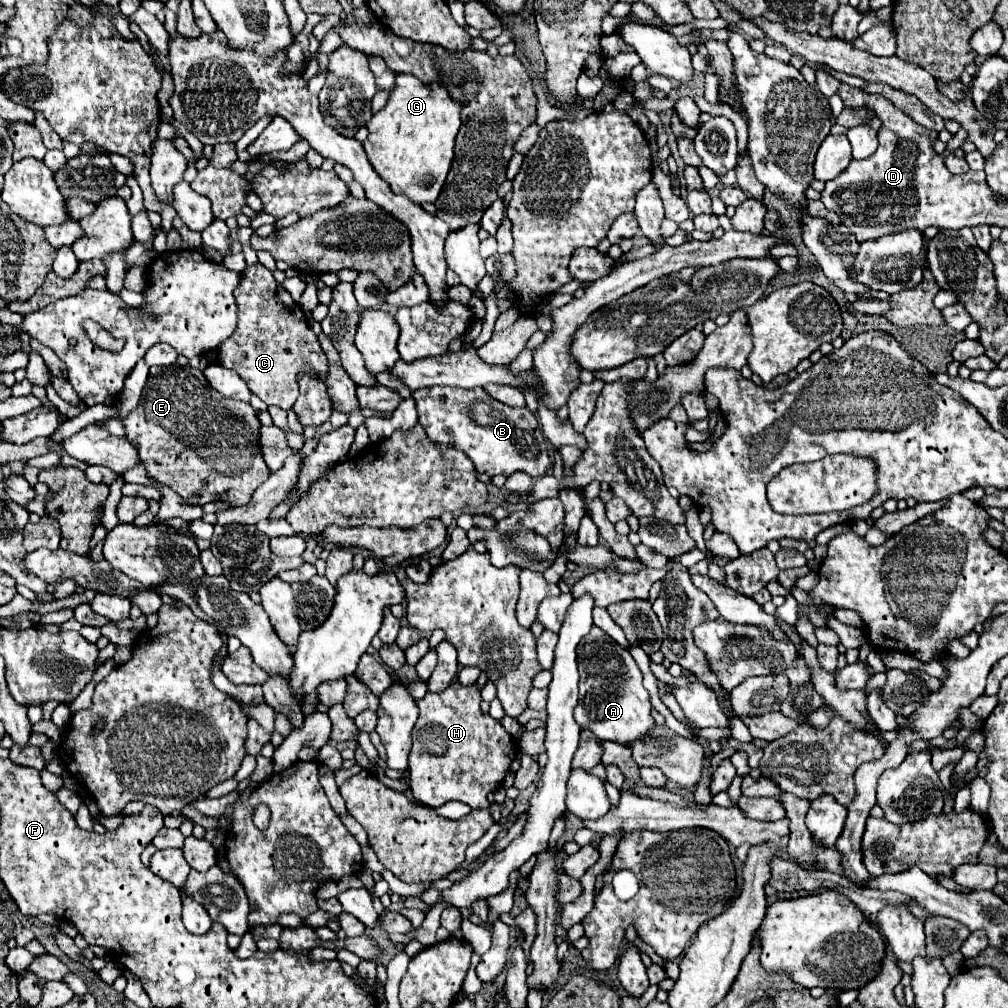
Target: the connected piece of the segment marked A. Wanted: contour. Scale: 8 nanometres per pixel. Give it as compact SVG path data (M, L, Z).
M593 625L591 633L577 645L577 663L579 663L579 705L577 705L577 723L581 729L591 731L597 739L615 741L625 747L633 747L637 741L643 741L655 727L655 719L651 715L649 693L643 687L643 675L629 655L625 647L615 643L603 629Z

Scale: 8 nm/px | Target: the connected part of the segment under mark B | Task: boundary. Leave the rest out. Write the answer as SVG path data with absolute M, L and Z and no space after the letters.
M445 385L417 389L413 399L417 401L419 423L435 447L441 451L449 447L463 451L479 473L509 477L521 471L537 479L551 471L549 443L541 433L537 415L527 407L509 407L485 393L483 387L461 389Z

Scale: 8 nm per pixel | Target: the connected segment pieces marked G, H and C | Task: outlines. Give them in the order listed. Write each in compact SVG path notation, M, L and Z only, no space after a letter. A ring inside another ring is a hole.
M397 75L395 87L389 95L387 105L377 111L371 121L367 123L369 137L363 143L363 149L369 157L369 163L377 171L377 175L389 183L391 191L395 195L405 195L413 203L435 203L439 197L445 177L449 173L449 165L453 161L453 147L455 147L455 135L459 131L461 119L459 119L461 105L457 105L447 89L443 85L423 85L413 75Z
M453 679L451 685L439 693L427 691L427 695L417 701L417 705L419 719L411 733L413 749L409 753L409 785L413 797L429 807L441 807L443 803L455 799L467 803L471 809L489 809L491 803L487 801L487 795L501 785L503 775L519 749L515 745L513 735L509 735L505 727L499 721L495 721L489 713L481 711L479 685L461 685L457 679Z
M261 263L245 267L245 271L241 273L241 283L235 289L235 301L239 305L239 323L237 323L235 333L219 345L221 365L233 369L249 385L249 389L267 405L291 409L299 397L299 371L309 367L317 373L319 381L325 381L327 373L329 373L327 357L319 345L317 335L311 331L311 327L305 319L305 311L301 309L301 305L297 305L293 301L293 297L281 283L277 285L273 273L269 269L265 269Z

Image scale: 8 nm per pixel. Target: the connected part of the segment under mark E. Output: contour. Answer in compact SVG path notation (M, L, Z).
M151 367L149 379L143 387L141 401L135 411L121 419L125 437L137 447L139 457L145 461L147 473L177 491L187 503L203 505L213 497L229 497L239 505L247 505L253 491L269 479L267 465L261 461L261 451L257 449L257 429L259 419L249 403L221 397L205 381L203 373L193 367Z

